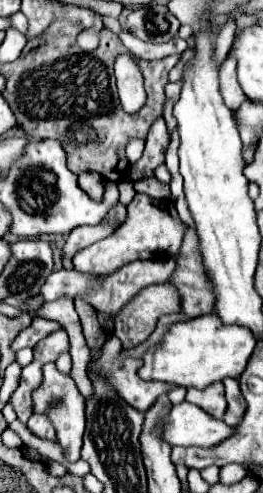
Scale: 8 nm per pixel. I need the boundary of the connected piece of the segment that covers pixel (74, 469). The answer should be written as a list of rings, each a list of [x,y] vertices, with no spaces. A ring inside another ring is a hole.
[[[61,458],[61,462],[59,462],[59,464],[63,464],[63,466],[67,468],[67,472],[69,472],[69,474],[73,474],[73,476],[85,476],[85,474],[89,472],[89,464],[87,464],[87,462],[83,462],[83,460],[67,462],[65,458]]]

